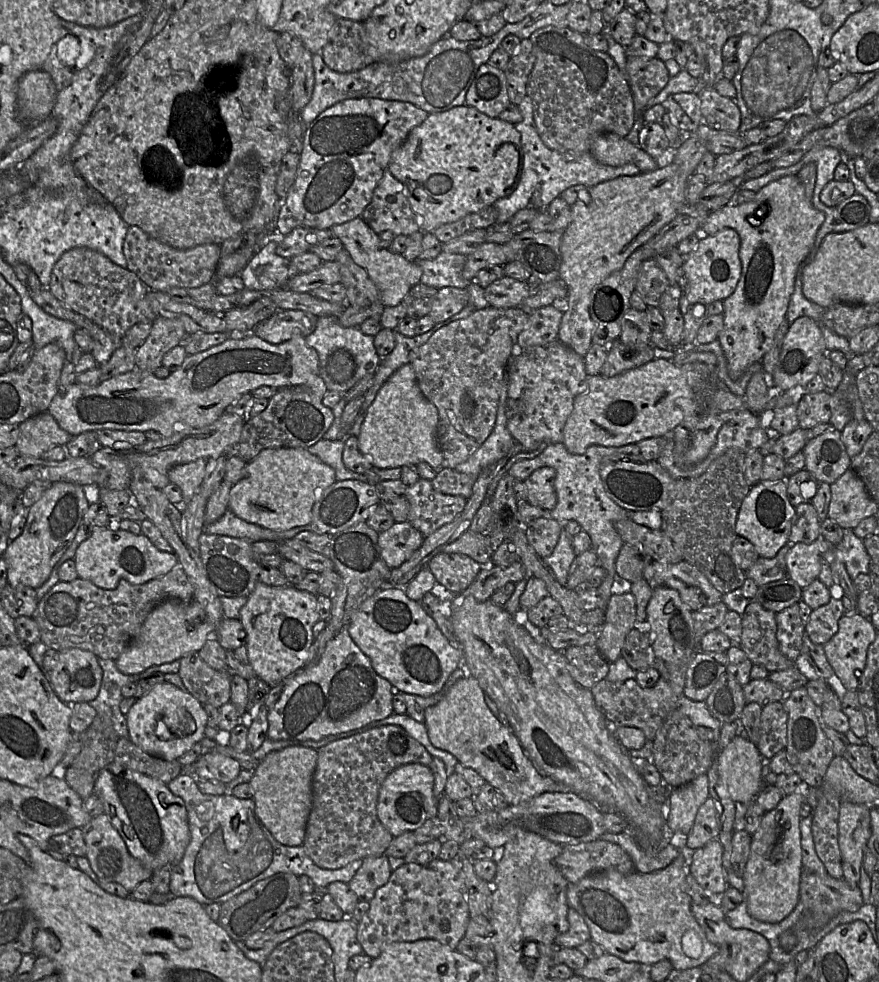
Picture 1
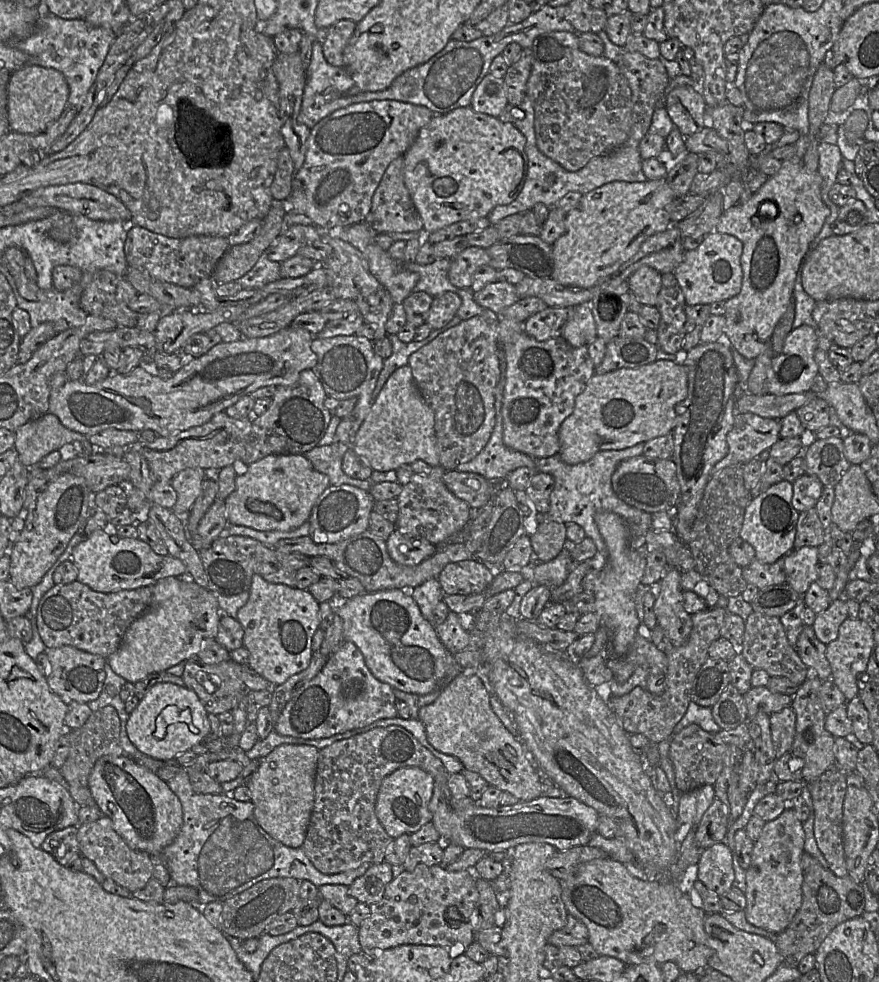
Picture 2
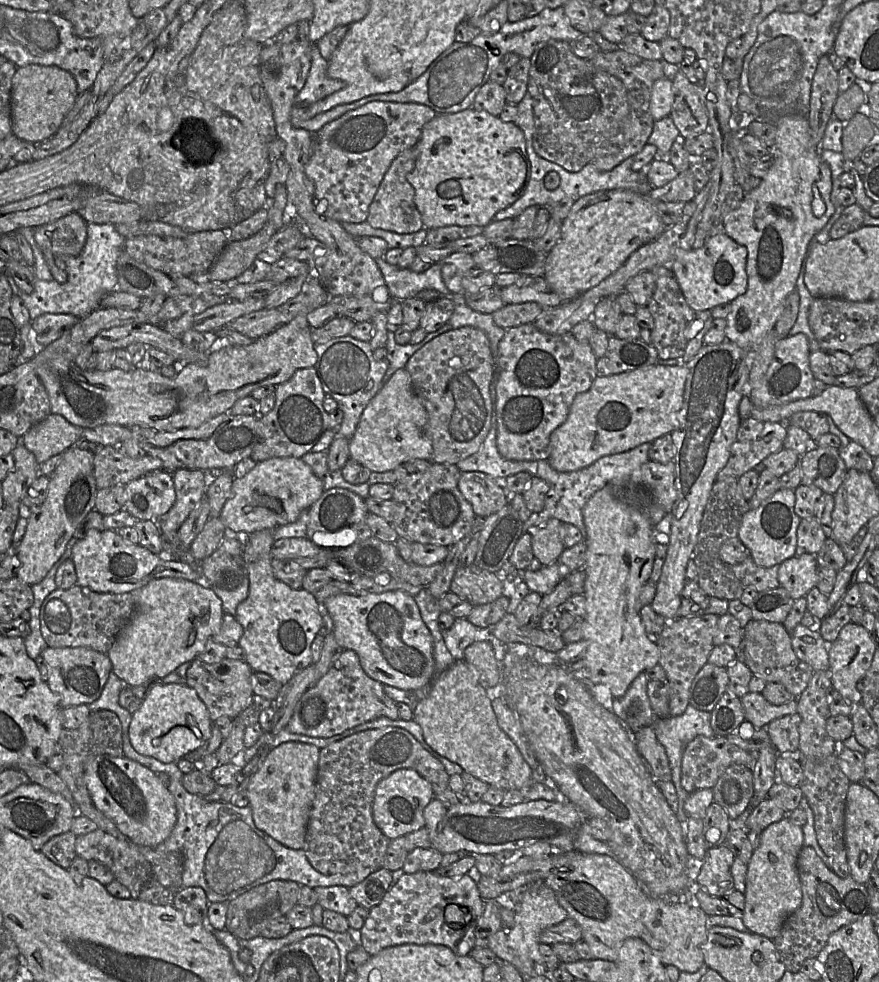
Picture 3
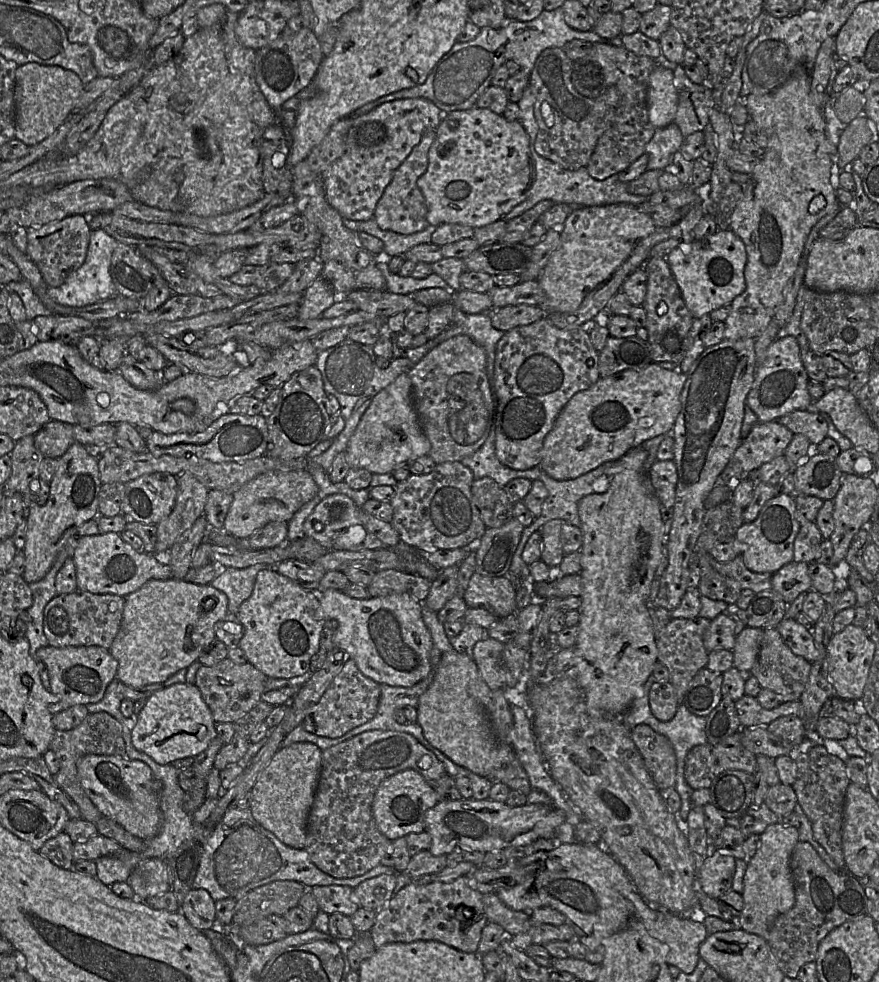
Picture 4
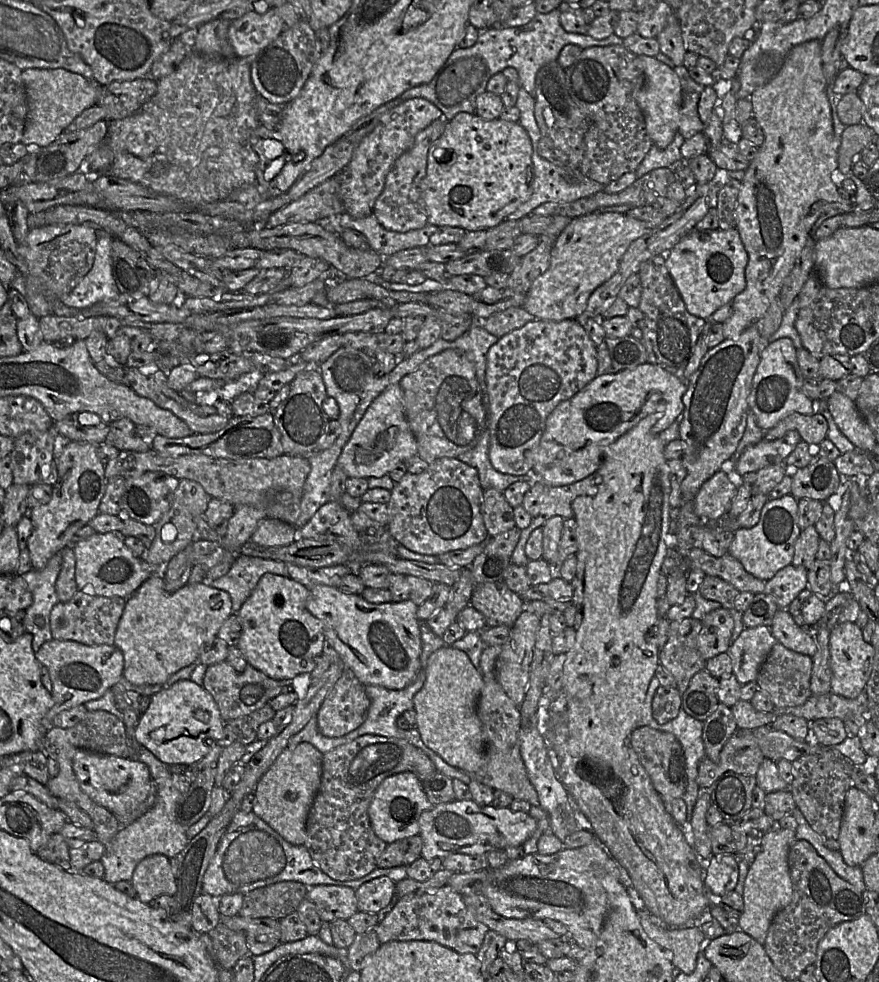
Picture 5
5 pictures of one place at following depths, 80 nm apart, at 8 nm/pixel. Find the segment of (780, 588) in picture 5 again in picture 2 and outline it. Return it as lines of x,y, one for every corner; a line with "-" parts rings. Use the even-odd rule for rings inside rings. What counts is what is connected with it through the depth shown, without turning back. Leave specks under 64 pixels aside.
818,547
793,549
784,557
786,583
799,595
806,593
818,578

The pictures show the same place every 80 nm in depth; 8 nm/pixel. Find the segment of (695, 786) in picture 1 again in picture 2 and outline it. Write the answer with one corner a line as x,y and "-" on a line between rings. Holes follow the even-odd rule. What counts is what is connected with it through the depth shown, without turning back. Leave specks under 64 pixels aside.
710,784
682,792
679,798
677,822
689,823
696,827
715,798
713,785

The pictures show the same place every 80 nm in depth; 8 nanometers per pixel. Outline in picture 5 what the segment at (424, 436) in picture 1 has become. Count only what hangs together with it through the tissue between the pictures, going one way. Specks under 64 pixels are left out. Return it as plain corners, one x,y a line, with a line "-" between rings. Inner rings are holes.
400,384
387,387
367,408
345,444
336,466
349,478
382,477
398,463
418,454
416,438
407,422

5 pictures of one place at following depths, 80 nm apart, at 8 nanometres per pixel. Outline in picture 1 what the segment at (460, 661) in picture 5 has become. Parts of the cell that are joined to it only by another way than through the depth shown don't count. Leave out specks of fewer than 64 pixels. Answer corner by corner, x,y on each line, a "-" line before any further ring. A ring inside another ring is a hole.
466,676
456,681
436,704
425,710
425,722
431,743
439,749
453,754
458,762
474,769
484,780
501,792
509,805
519,805
530,801
546,791
544,778
539,774
529,756
510,728
492,713
484,699
484,691
476,678

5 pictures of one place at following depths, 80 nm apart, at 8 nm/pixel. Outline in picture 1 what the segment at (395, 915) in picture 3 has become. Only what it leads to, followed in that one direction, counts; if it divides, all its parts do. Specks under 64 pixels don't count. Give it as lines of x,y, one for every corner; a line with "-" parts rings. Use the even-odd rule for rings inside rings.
435,859
429,864
404,863
369,901
370,909
358,923
357,939
372,959
393,942
434,939
456,949
470,920
466,885
459,861

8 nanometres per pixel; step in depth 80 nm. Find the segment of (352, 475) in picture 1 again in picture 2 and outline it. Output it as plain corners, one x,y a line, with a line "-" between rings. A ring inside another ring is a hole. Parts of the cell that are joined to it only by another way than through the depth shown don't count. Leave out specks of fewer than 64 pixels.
331,445
316,446
304,455
315,470
328,476
331,486
349,484
369,492
371,481
354,479
346,475
342,470
343,458
334,456

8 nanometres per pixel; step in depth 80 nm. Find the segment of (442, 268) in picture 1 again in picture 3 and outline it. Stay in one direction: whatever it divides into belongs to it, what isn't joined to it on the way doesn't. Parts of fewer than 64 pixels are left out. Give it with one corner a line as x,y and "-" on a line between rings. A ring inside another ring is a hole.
376,258
375,261
384,276
390,296
395,300
416,297
425,289
434,289
446,297
454,294
443,281
440,263
434,263
425,272
417,273
410,268
400,268
398,264
390,265
384,258

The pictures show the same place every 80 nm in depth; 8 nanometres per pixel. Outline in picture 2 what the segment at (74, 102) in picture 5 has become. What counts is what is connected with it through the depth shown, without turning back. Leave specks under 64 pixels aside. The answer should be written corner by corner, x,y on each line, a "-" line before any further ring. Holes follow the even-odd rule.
25,65
11,74
8,84
8,122
11,131
39,134
55,122
68,106
69,86
64,75
53,68

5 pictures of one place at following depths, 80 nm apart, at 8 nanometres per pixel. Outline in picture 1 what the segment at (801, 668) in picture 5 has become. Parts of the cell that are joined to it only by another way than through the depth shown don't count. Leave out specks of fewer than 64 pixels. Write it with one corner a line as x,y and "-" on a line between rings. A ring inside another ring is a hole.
750,600
742,614
742,633
737,644
753,664
765,667
768,672
781,671
796,665
782,654
777,641
776,613
765,609
755,600

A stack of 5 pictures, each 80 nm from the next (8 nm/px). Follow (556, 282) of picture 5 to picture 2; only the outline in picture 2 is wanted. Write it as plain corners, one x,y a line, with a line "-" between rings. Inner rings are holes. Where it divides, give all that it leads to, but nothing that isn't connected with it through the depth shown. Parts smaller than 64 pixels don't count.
666,179
646,180
644,182
614,181
584,194
577,205
566,214
565,232
553,244
553,271
551,278
565,287
578,287
583,289
589,289
598,283
604,282
604,280
610,278
621,266
629,261
649,237
659,232
663,232
671,224
677,224
671,222
668,214
668,206
674,199
675,195

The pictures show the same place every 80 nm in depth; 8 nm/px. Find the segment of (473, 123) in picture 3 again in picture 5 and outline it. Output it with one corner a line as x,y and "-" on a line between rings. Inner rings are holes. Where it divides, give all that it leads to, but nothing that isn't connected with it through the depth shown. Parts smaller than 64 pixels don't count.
461,112
449,122
428,152
427,173
421,182
427,209
427,222
435,226
454,226
466,231
487,230
502,223
531,196
533,188
533,147
519,122
501,118
486,120
476,113

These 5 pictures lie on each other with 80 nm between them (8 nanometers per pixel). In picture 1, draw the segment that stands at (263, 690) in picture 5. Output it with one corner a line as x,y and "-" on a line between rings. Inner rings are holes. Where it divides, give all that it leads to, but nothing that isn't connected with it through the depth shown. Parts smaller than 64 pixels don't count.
191,652
179,661
179,676
187,691
202,705
220,708
230,702
232,676
229,672
213,669
198,652

